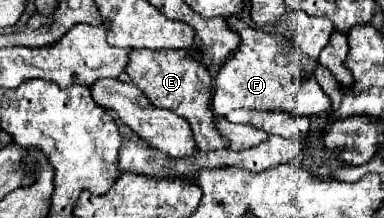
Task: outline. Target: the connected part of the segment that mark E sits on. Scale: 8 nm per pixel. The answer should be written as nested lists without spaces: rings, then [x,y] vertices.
[[[141,49],[141,51],[131,51],[129,55],[129,65],[125,71],[131,81],[145,93],[145,97],[159,109],[169,109],[177,115],[181,115],[183,119],[189,121],[191,131],[195,135],[195,143],[199,149],[221,149],[223,145],[223,137],[219,137],[215,125],[211,125],[213,121],[213,111],[209,109],[209,99],[211,99],[211,77],[209,71],[199,65],[189,53],[187,49],[159,49],[159,51],[151,51],[151,49]]]

